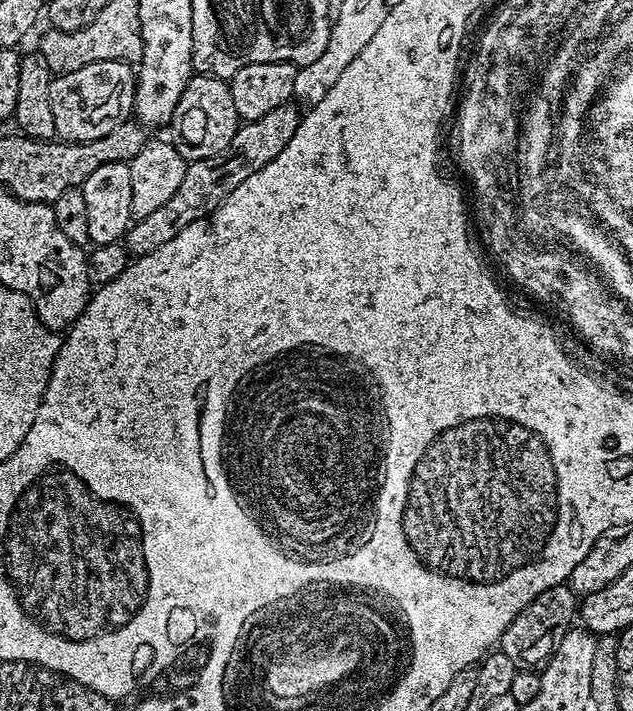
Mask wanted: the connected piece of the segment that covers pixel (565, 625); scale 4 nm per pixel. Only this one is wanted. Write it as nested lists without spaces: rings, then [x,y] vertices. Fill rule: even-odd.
[[[567,583],[558,586],[550,586],[526,606],[506,626],[506,630],[500,635],[498,641],[499,651],[510,658],[518,666],[540,666],[551,656],[556,644],[573,627],[574,621],[578,616],[578,596]],[[573,620],[573,624],[572,624]]]

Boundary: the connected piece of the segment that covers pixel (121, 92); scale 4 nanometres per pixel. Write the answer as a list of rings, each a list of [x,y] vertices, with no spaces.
[[[122,60],[90,62],[78,70],[61,72],[51,77],[50,107],[54,114],[56,136],[70,143],[90,142],[110,134],[114,126],[132,112],[132,99],[136,93],[136,73],[133,65]]]

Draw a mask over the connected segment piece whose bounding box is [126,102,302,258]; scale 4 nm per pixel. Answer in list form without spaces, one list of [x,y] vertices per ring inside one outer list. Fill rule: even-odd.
[[[289,102],[270,110],[270,114],[262,114],[262,118],[241,123],[240,128],[230,138],[230,146],[226,150],[218,150],[210,158],[193,160],[188,164],[186,174],[182,178],[182,186],[174,190],[170,202],[158,206],[154,214],[146,214],[146,218],[136,220],[126,233],[126,248],[133,257],[139,258],[148,252],[158,250],[158,246],[166,246],[174,234],[182,232],[187,224],[195,220],[203,220],[250,174],[262,170],[266,162],[270,162],[294,138],[294,130],[298,130],[301,109]]]

